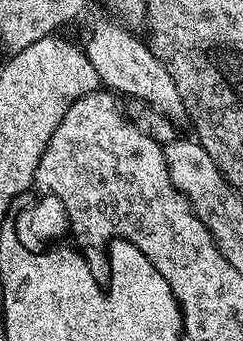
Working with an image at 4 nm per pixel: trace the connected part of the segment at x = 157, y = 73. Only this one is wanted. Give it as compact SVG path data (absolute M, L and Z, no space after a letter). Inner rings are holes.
M101 18L89 30L89 35L83 41L85 56L90 66L99 72L101 86L124 96L126 99L140 98L151 104L163 116L174 120L186 117L183 96L179 96L179 88L175 88L175 80L171 80L171 72L163 68L163 64L149 51L144 41L137 39L138 35L128 26L113 18Z

